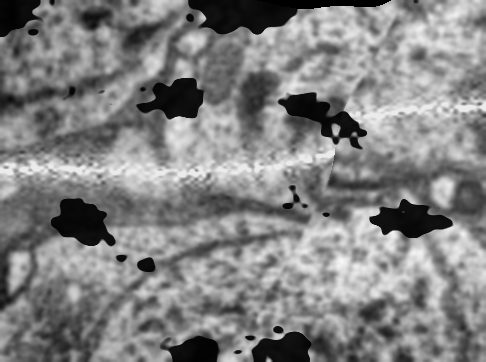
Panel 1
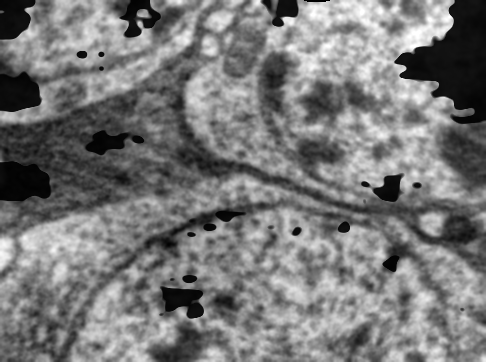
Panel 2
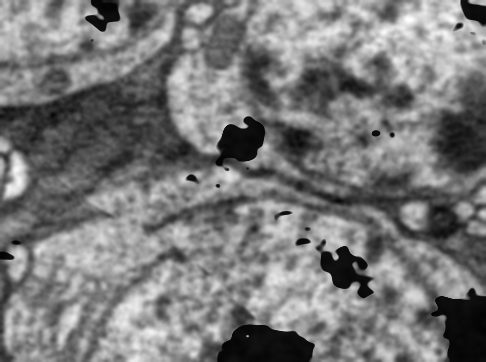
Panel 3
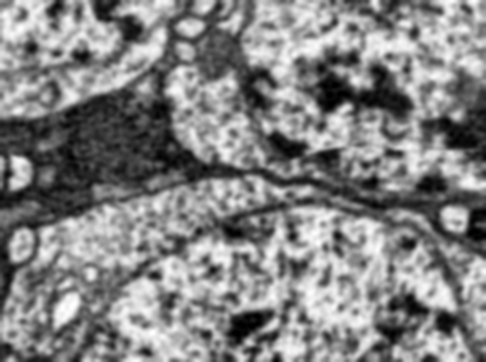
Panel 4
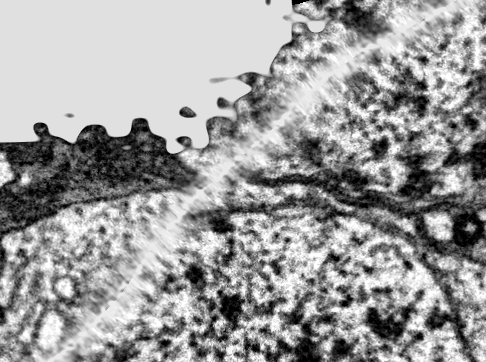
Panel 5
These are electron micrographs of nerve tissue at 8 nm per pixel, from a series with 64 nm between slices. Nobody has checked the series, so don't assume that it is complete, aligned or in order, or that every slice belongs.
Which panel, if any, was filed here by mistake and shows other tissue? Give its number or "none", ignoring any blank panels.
none

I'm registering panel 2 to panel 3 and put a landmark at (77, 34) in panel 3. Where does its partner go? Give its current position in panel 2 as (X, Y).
(99, 42)

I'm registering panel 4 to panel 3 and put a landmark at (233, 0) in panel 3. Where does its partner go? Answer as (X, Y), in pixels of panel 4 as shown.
(225, 13)

